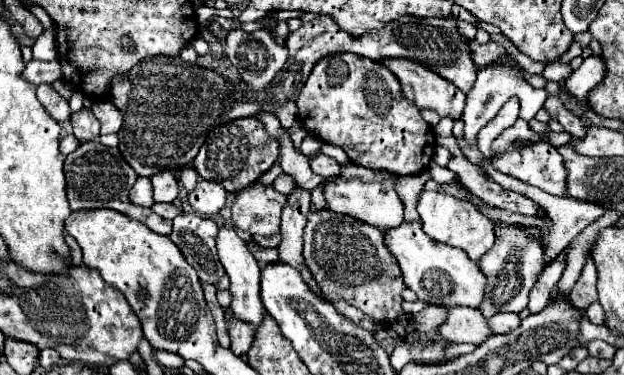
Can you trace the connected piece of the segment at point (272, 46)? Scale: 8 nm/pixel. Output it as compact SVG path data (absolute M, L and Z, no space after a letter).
M242 28L230 30L226 36L226 50L224 52L226 52L228 62L234 68L238 68L240 78L256 90L262 90L264 86L268 86L268 82L272 82L272 78L282 70L282 66L286 64L286 58L288 58L286 46L278 44L268 28L260 28L254 32L244 32Z

